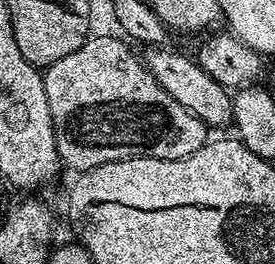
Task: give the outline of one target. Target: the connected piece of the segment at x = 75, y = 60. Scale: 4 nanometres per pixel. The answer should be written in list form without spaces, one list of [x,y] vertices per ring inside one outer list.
[[[96,35],[86,39],[83,46],[75,49],[75,53],[67,53],[67,57],[55,61],[43,71],[60,162],[80,173],[120,159],[182,159],[199,150],[210,138],[210,128],[199,121],[199,117],[183,109],[179,101],[172,99],[157,84],[138,52],[136,55],[124,38]]]

